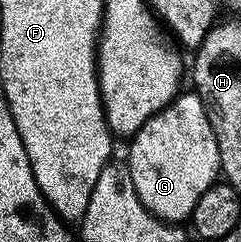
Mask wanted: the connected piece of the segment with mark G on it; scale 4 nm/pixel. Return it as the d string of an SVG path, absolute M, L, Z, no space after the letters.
M195 92L181 93L161 114L156 114L131 139L132 155L126 161L142 204L155 218L169 224L187 223L198 200L221 181L220 153L210 128L204 101Z

